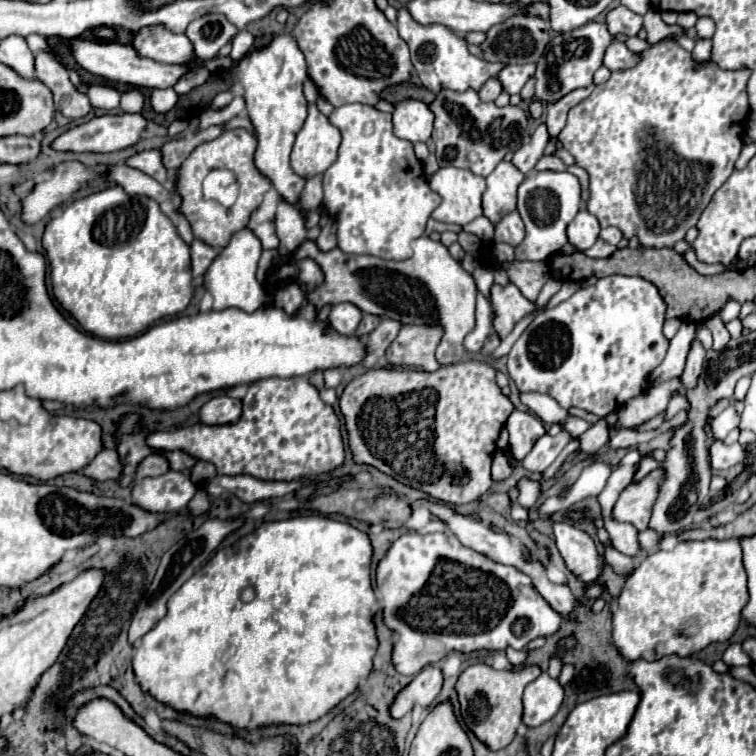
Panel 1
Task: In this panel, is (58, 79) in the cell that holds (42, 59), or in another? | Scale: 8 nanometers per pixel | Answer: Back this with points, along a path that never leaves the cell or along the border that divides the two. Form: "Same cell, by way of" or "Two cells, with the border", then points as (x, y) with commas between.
Same cell, by way of (51, 69)

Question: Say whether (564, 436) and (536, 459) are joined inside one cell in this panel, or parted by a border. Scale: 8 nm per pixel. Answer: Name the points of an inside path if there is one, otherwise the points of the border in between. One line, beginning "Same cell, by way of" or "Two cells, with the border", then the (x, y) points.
Same cell, by way of (546, 460)

